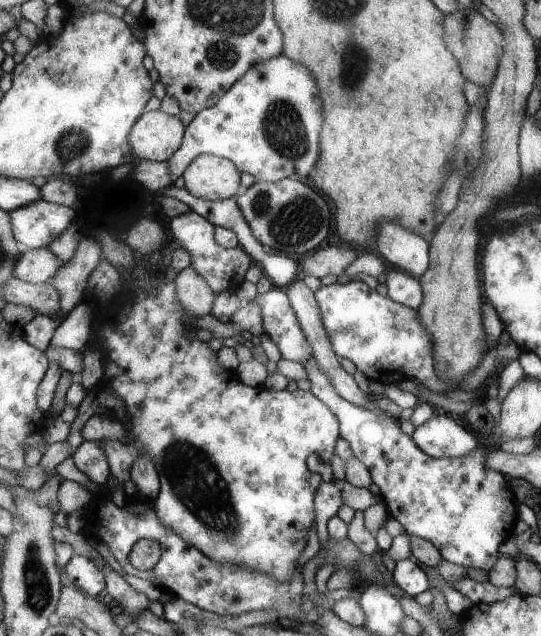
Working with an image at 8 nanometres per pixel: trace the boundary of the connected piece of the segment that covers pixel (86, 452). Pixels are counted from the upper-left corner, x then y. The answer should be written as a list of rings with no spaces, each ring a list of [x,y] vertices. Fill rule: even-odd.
[[[84,440],[71,455],[75,466],[96,484],[107,484],[110,463],[99,441]]]

